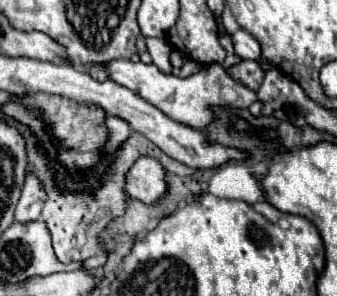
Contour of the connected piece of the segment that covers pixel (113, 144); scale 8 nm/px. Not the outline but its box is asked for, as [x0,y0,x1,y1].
[104,117,132,157]

